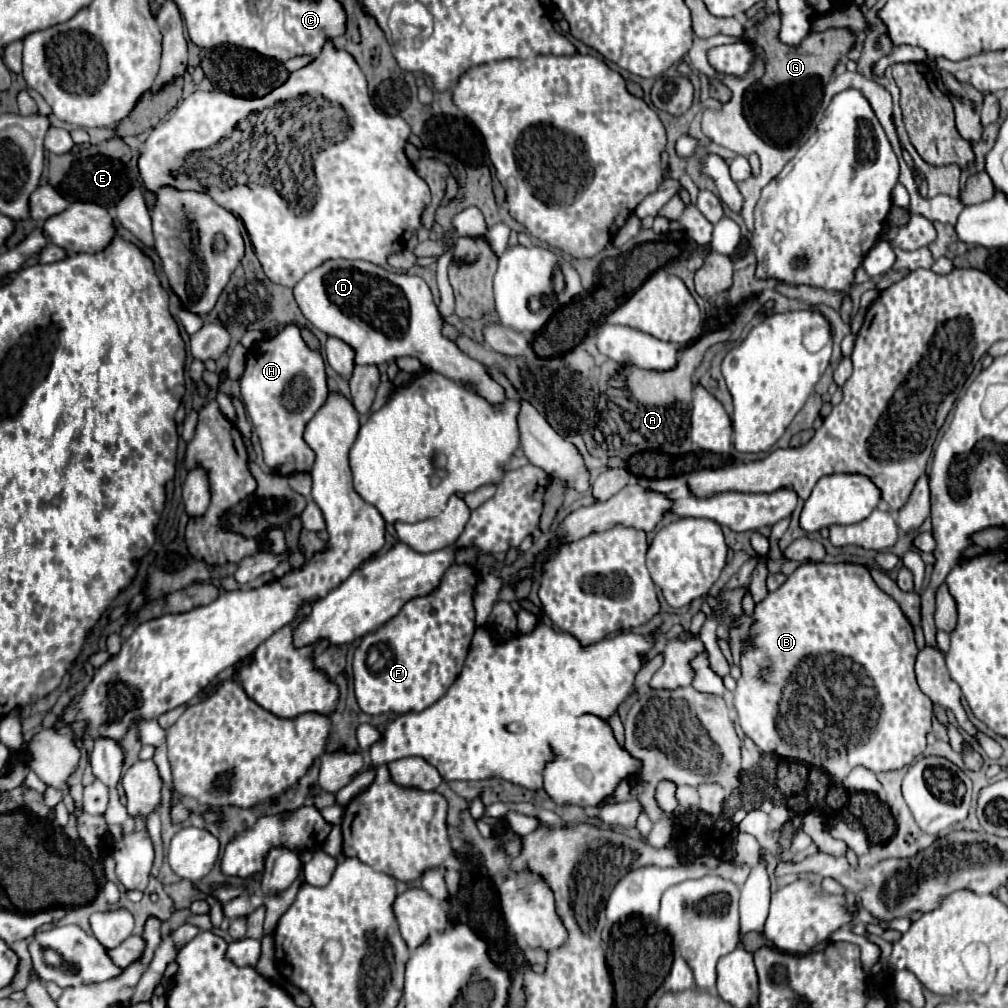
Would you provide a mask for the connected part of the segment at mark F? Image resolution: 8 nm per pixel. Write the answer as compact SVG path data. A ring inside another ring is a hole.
M453 564L437 590L429 596L409 600L397 616L385 622L377 632L367 634L355 648L353 658L353 678L355 678L355 694L359 708L365 714L407 714L415 710L425 710L433 706L455 682L459 670L469 652L469 644L475 632L475 610L473 610L473 592L477 586L477 574L469 566Z

